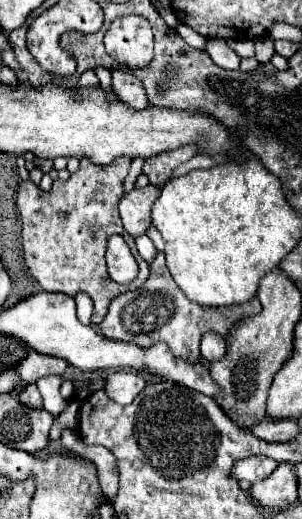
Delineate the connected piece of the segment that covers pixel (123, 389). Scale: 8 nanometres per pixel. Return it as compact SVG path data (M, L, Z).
M113 371L105 377L107 397L119 405L131 405L143 387L145 379L135 371Z

